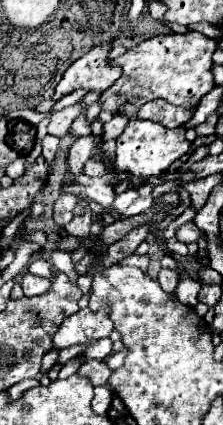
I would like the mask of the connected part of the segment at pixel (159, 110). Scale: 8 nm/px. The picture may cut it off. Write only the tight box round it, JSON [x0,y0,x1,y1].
[138,99,192,129]

